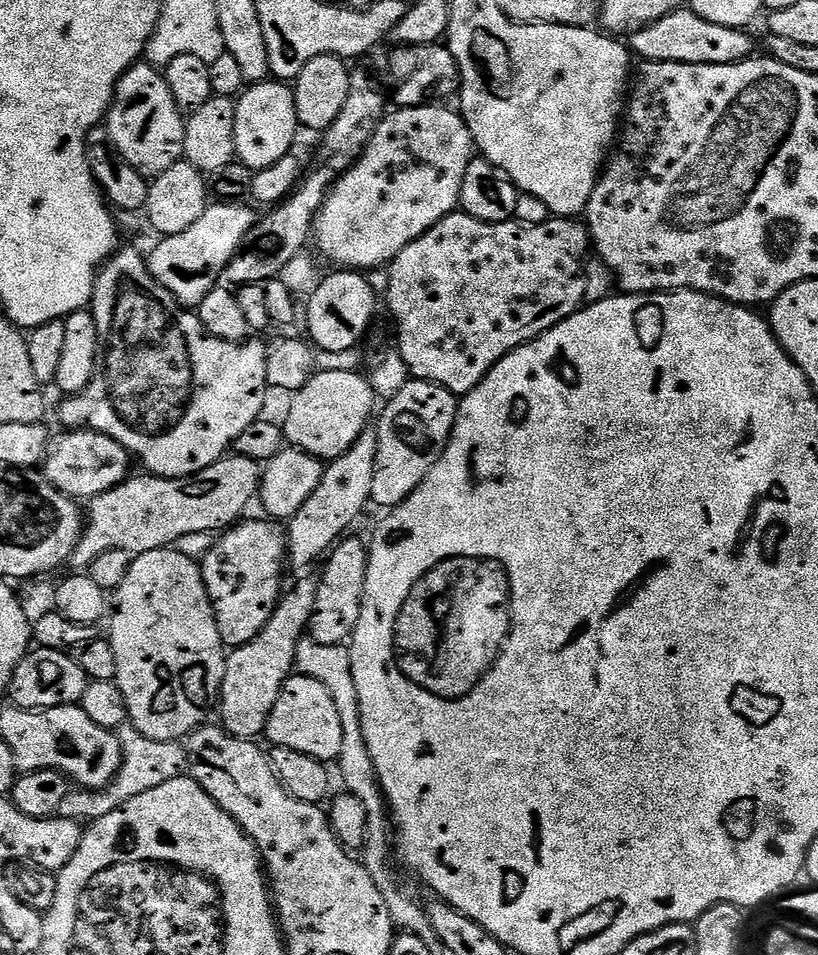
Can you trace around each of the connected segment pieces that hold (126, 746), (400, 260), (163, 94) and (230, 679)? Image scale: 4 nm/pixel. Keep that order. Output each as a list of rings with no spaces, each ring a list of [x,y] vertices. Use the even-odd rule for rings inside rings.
[[[130,722],[123,724],[116,733],[119,745],[122,746],[123,764],[115,779],[102,789],[70,790],[66,800],[61,803],[57,815],[67,820],[91,822],[113,813],[131,797],[137,797],[138,794],[144,794],[146,790],[162,786],[164,782],[172,781],[189,771],[187,747],[181,741],[158,742],[156,739],[147,739]]]
[[[463,210],[451,212],[446,218],[442,218],[433,228],[426,230],[426,234],[419,236],[410,246],[406,246],[393,258],[390,267],[387,269],[388,308],[396,319],[396,336],[400,339],[398,351],[400,357],[406,362],[409,373],[415,379],[425,380],[431,384],[442,386],[450,390],[457,398],[463,398],[467,392],[474,390],[486,378],[488,371],[496,365],[506,354],[513,352],[518,346],[529,344],[537,340],[544,332],[550,331],[558,326],[566,318],[570,318],[579,312],[585,303],[584,295],[588,292],[588,280],[584,276],[576,276],[580,272],[580,259],[587,252],[590,252],[590,232],[583,223],[572,218],[553,218],[541,224],[522,224],[513,218],[506,222],[482,222]]]
[[[137,62],[120,79],[112,107],[108,109],[106,127],[115,155],[143,176],[155,178],[170,166],[181,163],[184,154],[185,113],[176,105],[163,71],[147,62]]]
[[[312,574],[301,575],[304,577],[281,595],[270,622],[266,622],[258,638],[227,653],[218,716],[220,712],[219,723],[234,734],[234,738],[256,740],[264,736],[266,722],[270,722],[270,710],[274,710],[282,686],[293,675],[298,646],[305,639],[308,623],[314,614],[314,602],[318,602],[319,579],[308,575]]]

